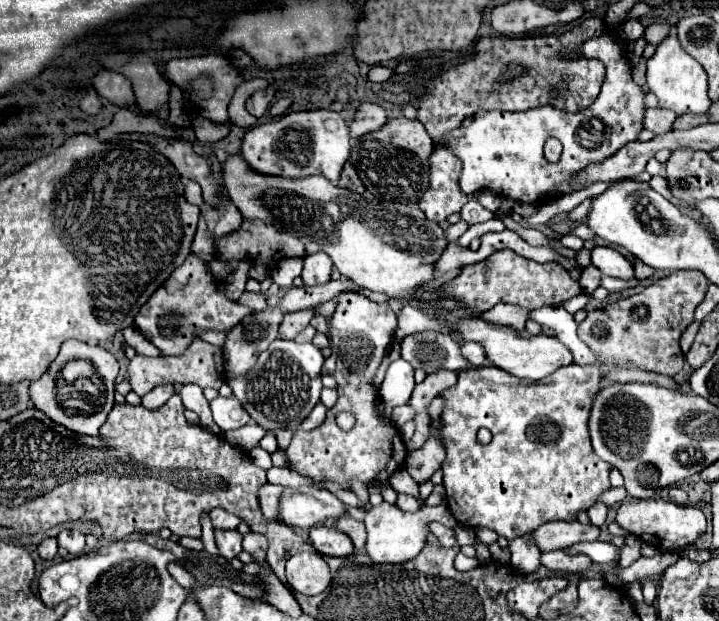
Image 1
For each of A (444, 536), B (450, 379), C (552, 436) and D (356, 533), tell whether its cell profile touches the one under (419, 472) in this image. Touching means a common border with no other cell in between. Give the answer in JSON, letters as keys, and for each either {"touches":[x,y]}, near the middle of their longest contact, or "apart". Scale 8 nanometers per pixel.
{"A":"apart","B":{"touches":[425,440]},"C":{"touches":[442,442]},"D":"apart"}

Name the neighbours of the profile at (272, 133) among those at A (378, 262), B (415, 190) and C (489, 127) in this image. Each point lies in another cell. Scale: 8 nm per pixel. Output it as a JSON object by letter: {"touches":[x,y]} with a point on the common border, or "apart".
{"A":{"touches":[282,175]},"B":{"touches":[350,149]},"C":"apart"}

